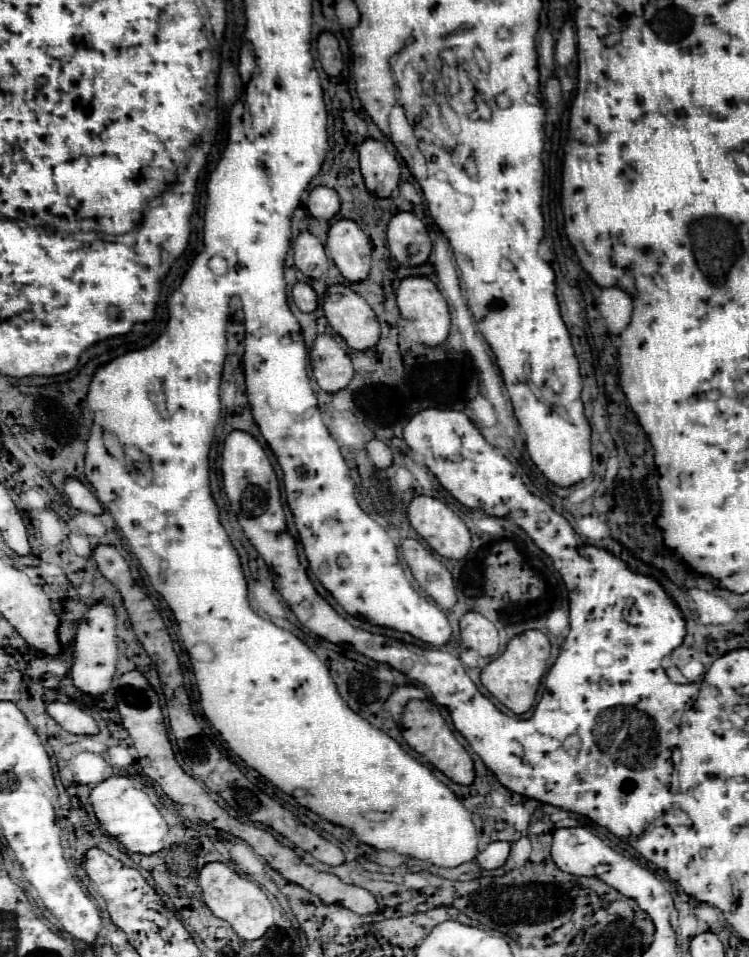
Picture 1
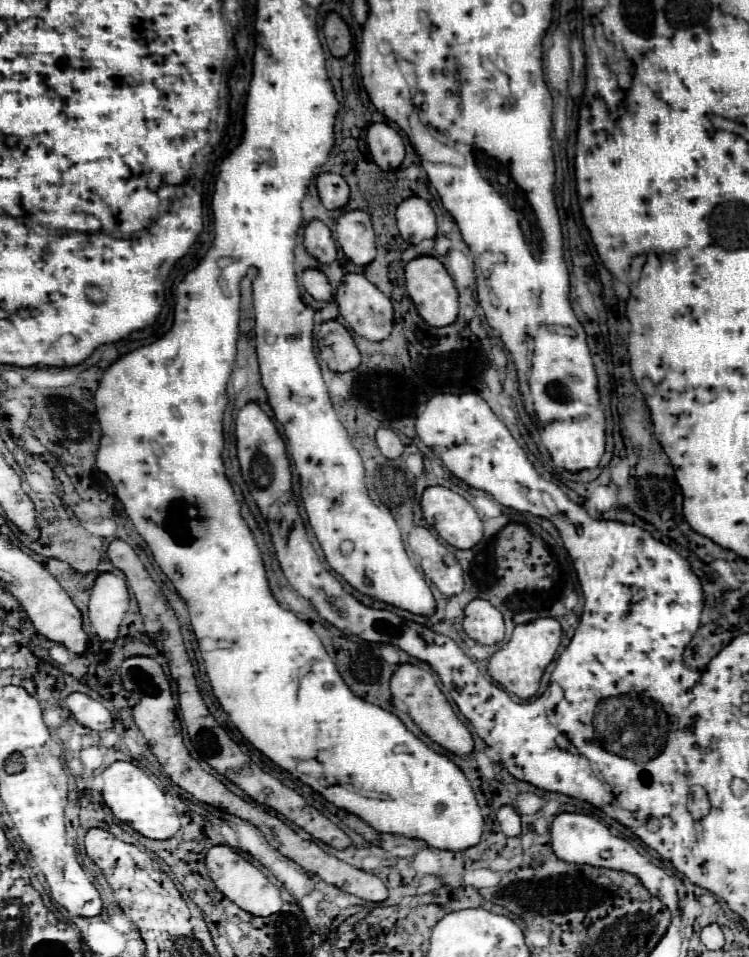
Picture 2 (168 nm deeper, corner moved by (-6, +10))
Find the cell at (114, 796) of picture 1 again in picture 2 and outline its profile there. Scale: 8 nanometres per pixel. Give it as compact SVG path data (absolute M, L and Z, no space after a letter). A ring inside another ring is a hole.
M113 762L103 770L103 800L121 822L129 824L133 830L147 838L167 840L179 830L179 816L173 806L167 804L165 792L145 774L143 768L133 762Z

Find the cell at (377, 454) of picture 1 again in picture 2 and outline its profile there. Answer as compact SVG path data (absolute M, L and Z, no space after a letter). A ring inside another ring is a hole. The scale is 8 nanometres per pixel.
M377 430L377 446L385 458L399 458L403 454L403 444L393 430Z

